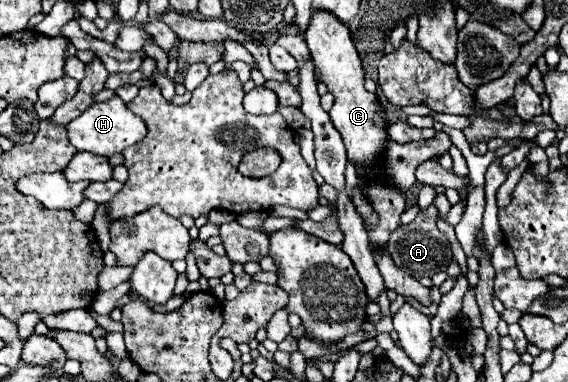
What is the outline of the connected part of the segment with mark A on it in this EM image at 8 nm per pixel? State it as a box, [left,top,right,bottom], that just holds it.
[388,204,452,278]

